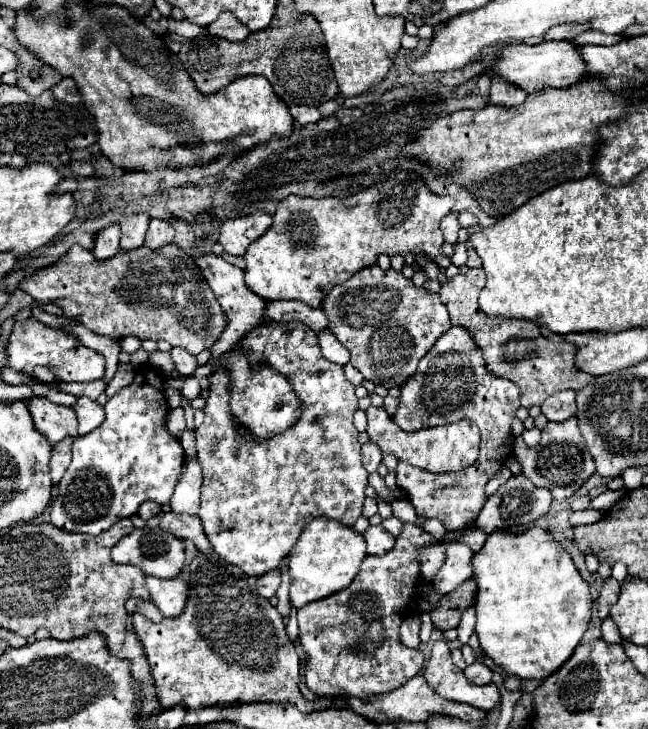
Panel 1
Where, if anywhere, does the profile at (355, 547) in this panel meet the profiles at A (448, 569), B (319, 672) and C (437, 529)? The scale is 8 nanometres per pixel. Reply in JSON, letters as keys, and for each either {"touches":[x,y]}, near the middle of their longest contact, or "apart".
{"A":"apart","B":{"touches":[339,590]},"C":"apart"}

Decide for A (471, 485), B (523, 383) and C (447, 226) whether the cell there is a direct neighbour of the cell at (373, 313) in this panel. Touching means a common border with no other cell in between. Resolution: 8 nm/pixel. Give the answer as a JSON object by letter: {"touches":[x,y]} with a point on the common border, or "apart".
{"A":{"touches":[424,355]},"B":{"touches":[446,308]},"C":"apart"}

